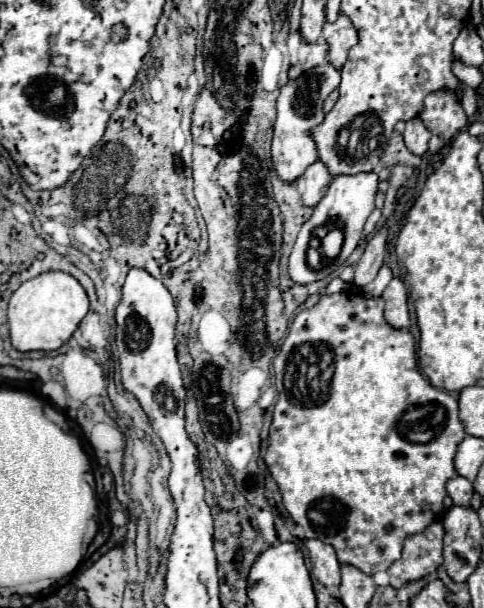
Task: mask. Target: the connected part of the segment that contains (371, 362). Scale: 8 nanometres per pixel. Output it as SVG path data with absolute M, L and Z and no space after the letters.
M353 291L335 293L331 297L323 297L317 305L307 311L301 311L289 329L289 335L283 341L283 349L273 361L275 371L275 387L277 387L277 403L273 411L273 421L269 427L269 443L265 453L265 463L269 467L271 477L279 485L283 505L291 519L299 525L305 525L307 537L317 537L323 543L331 545L337 553L339 563L353 565L367 575L377 571L387 571L393 561L401 557L403 541L409 535L417 535L425 531L431 523L439 521L445 513L443 499L447 495L445 485L449 479L455 477L453 455L465 437L461 431L461 421L457 419L457 399L447 391L431 387L429 381L419 373L417 359L415 359L415 339L407 331L397 331L385 323L383 317L383 299L381 297L363 297Z

